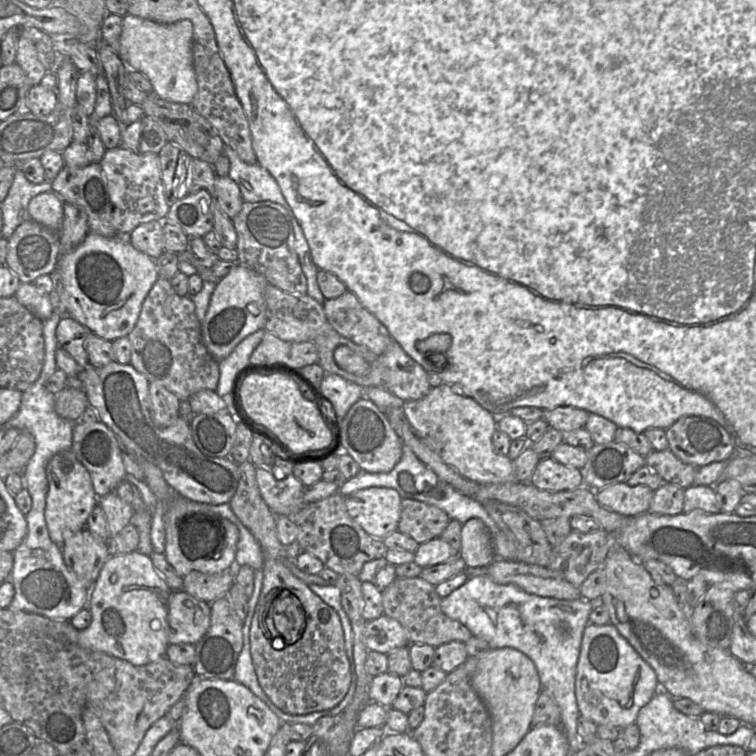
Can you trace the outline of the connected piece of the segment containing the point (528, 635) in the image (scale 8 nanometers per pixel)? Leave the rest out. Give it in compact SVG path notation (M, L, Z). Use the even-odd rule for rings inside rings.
M469 567L465 569L468 580L448 596L441 598L440 608L450 619L462 623L474 637L486 641L491 649L513 648L529 657L540 678L541 691L546 690L557 703L561 715L561 729L569 745L569 750L578 752L583 747L577 733L577 721L580 715L575 696L575 677L581 649L583 631L589 624L589 615L593 610L588 600L561 600L528 594L513 584L500 585L486 575L487 567Z

